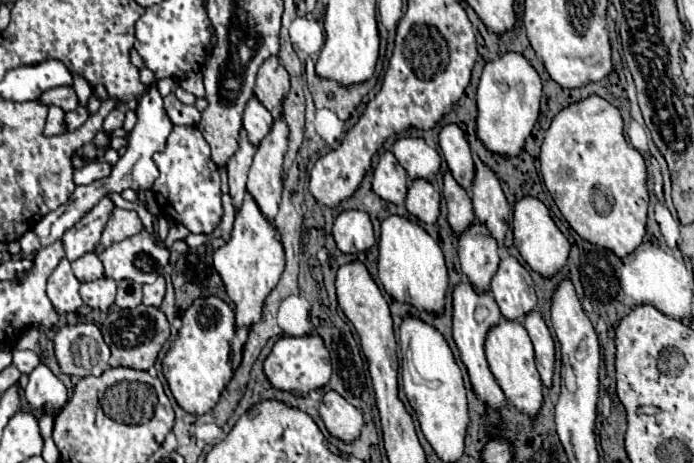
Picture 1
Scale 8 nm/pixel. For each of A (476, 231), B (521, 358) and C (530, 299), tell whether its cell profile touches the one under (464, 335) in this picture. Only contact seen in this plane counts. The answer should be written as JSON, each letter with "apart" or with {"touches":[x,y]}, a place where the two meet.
{"A":{"touches":[474,285]},"B":{"touches":[488,363]},"C":{"touches":[496,302]}}

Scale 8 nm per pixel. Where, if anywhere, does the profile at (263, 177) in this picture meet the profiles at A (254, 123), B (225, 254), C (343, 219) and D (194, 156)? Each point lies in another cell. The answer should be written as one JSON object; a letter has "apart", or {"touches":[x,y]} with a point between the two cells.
{"A":{"touches":[268,130]},"B":{"touches":[258,206]},"C":"apart","D":"apart"}

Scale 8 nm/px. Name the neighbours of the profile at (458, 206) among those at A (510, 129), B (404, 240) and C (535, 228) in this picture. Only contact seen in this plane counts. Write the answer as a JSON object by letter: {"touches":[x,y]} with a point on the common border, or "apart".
{"A":"apart","B":"apart","C":"apart"}

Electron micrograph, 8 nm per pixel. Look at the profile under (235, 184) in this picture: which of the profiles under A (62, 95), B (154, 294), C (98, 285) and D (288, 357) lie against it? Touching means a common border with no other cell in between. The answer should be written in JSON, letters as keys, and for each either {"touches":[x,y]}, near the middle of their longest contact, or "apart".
{"A":"apart","B":"apart","C":"apart","D":"apart"}

